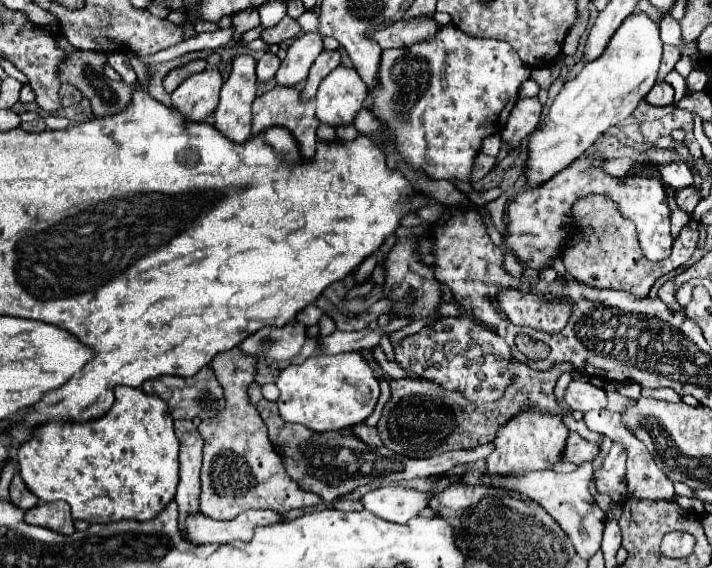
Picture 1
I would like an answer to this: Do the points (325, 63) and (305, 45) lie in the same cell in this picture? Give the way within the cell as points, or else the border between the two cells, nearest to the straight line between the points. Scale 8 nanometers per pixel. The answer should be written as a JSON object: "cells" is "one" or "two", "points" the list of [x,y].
{"cells":"two","points":[[300,87],[303,86],[305,81],[307,80],[312,64],[314,64],[316,58],[318,58],[318,56],[324,50]]}

